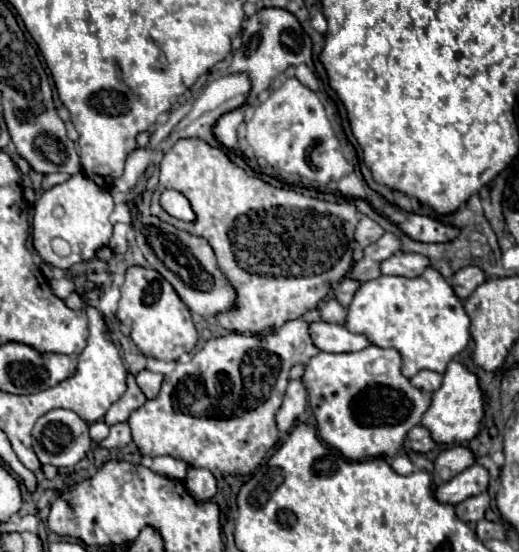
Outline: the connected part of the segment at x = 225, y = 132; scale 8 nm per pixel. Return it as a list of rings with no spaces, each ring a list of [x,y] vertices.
[[[226,112],[222,114],[216,124],[212,126],[212,134],[214,138],[224,146],[228,148],[230,152],[236,152],[238,148],[238,142],[236,142],[236,128],[240,126],[242,122],[234,122],[234,112]]]

